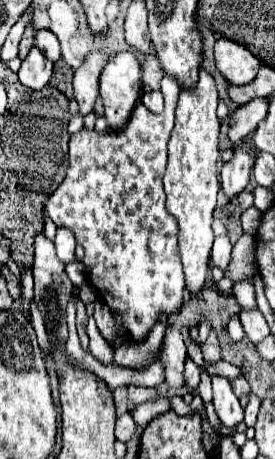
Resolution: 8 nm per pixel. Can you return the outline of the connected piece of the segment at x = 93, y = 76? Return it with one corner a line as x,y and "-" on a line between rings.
94,50
84,60
84,64
74,72
72,86
74,86
74,96
82,116
92,112
94,108
94,102
98,98
98,82
104,66
106,66
106,54
102,54
102,50

